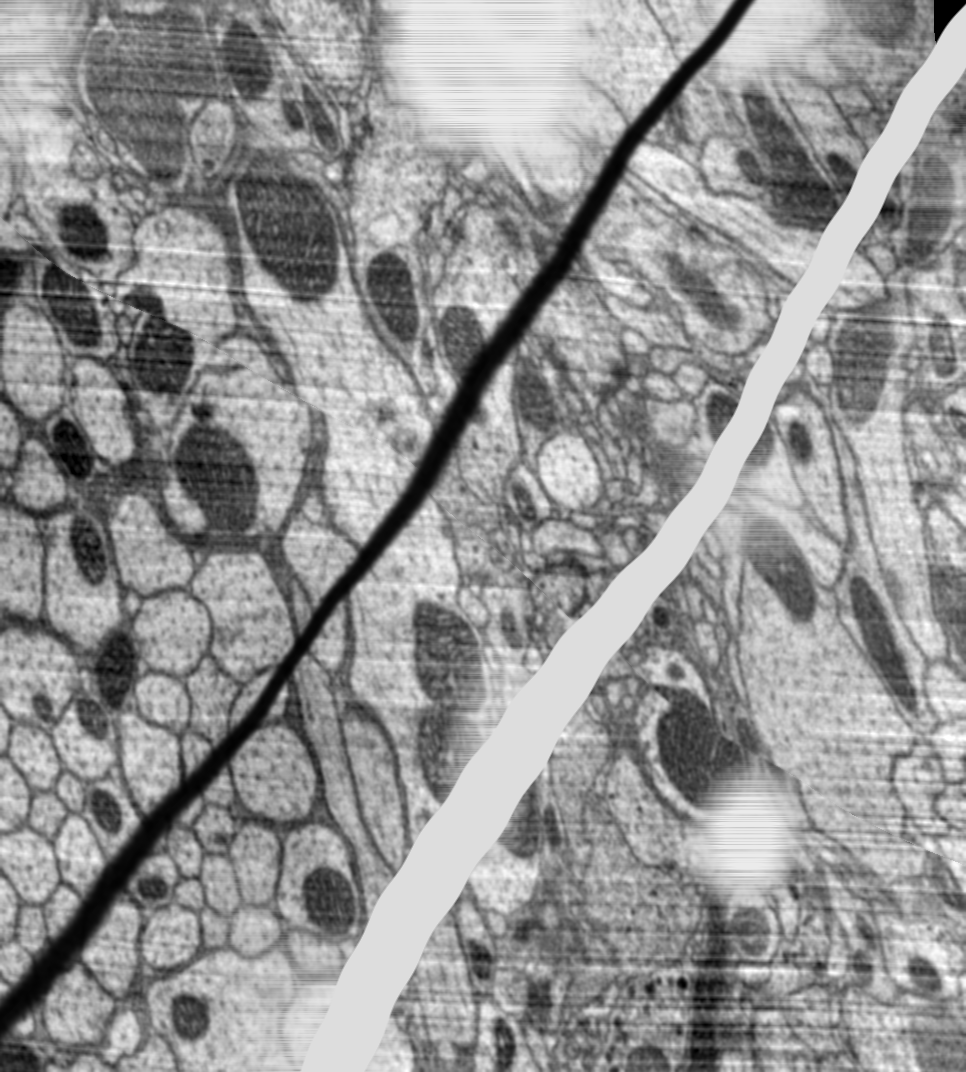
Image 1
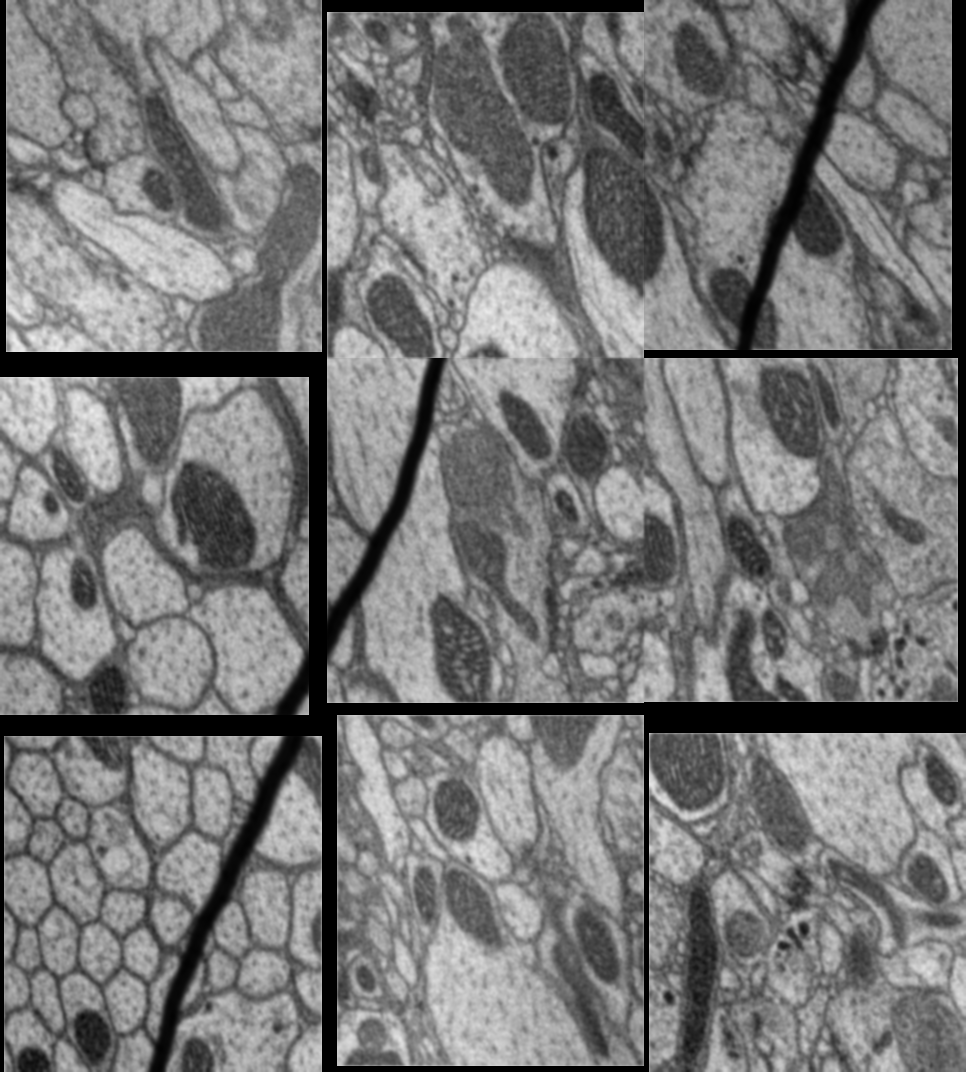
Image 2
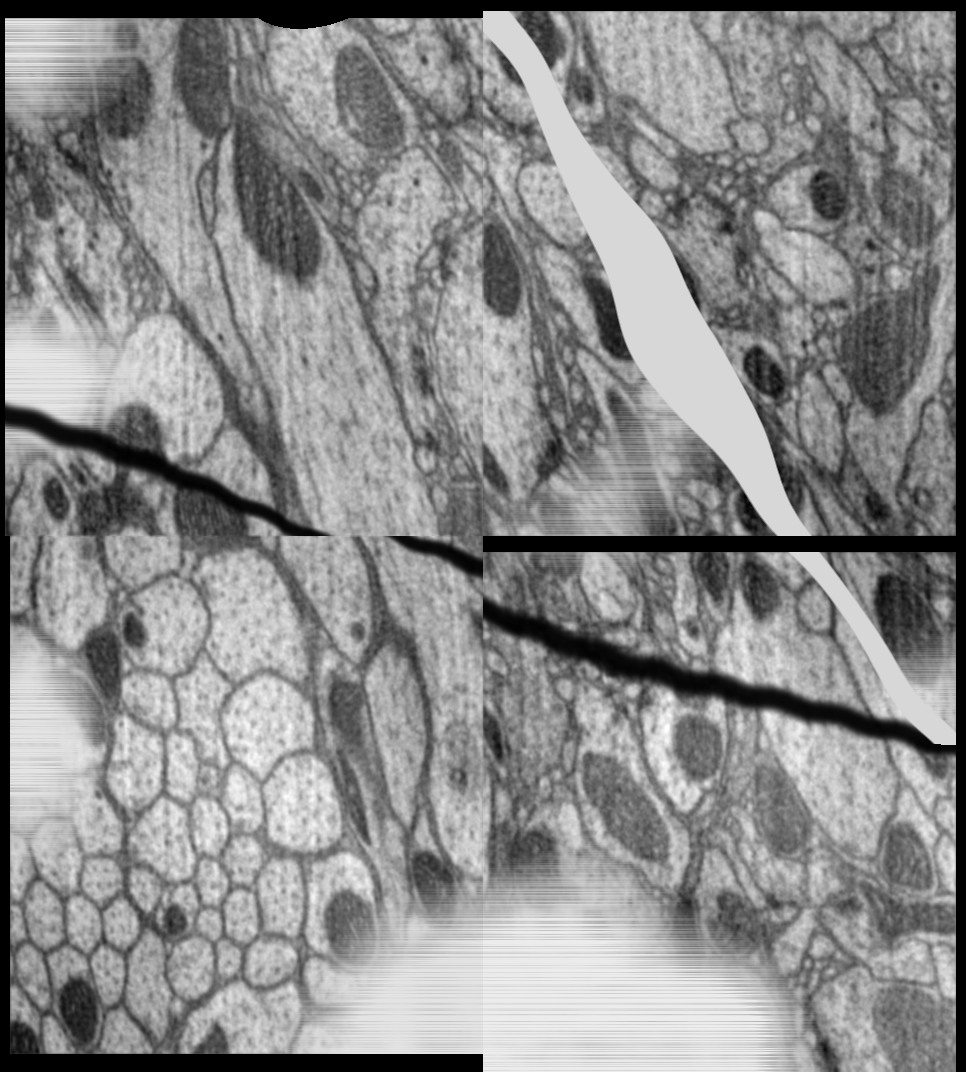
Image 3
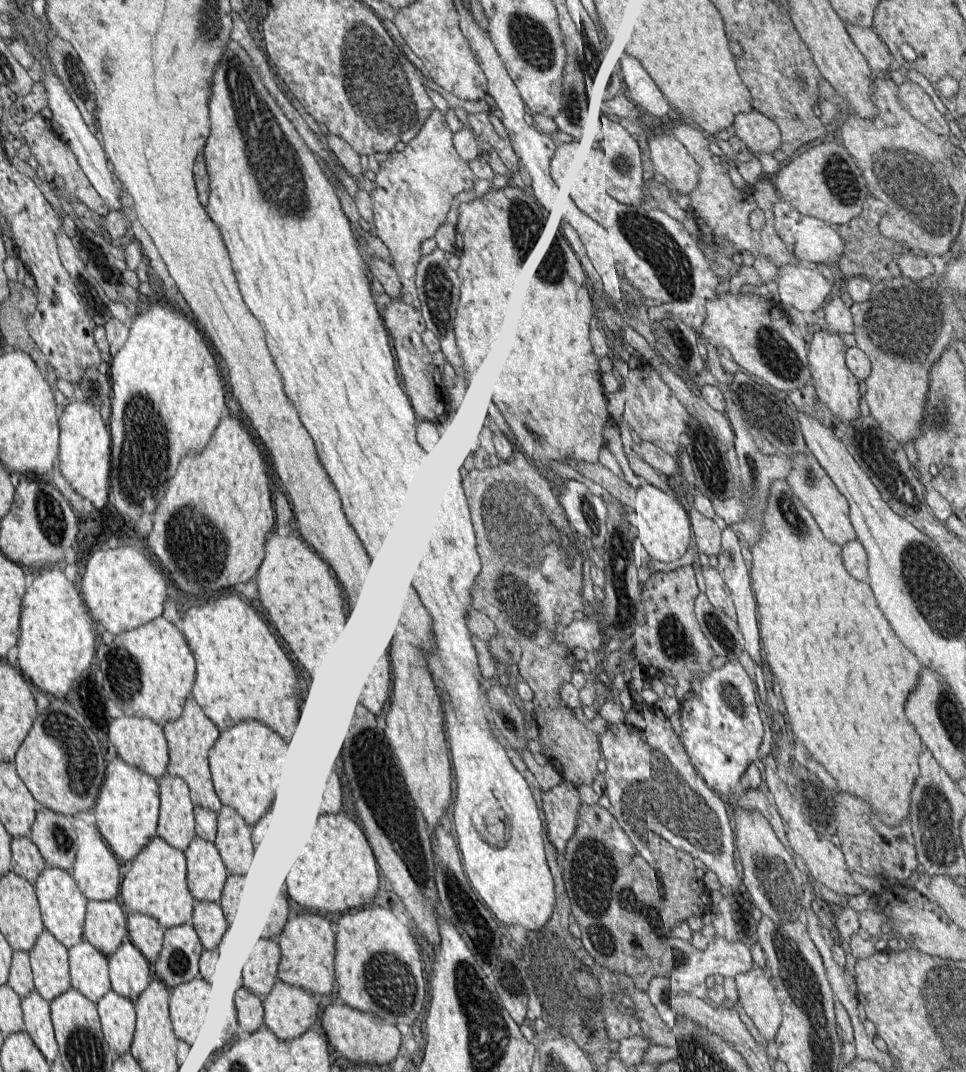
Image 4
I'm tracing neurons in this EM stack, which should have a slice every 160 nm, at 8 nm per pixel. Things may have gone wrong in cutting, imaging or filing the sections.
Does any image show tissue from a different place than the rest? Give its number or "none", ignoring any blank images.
none

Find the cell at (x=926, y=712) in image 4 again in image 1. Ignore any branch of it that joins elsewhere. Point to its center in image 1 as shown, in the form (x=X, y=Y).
(x=918, y=777)

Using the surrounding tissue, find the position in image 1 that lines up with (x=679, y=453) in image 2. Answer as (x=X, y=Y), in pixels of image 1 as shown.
(x=357, y=814)

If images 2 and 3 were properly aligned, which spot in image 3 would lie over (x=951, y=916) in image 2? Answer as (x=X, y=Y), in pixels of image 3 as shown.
(x=933, y=908)

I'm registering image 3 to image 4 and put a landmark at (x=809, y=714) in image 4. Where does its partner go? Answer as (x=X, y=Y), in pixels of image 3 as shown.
(x=787, y=722)

